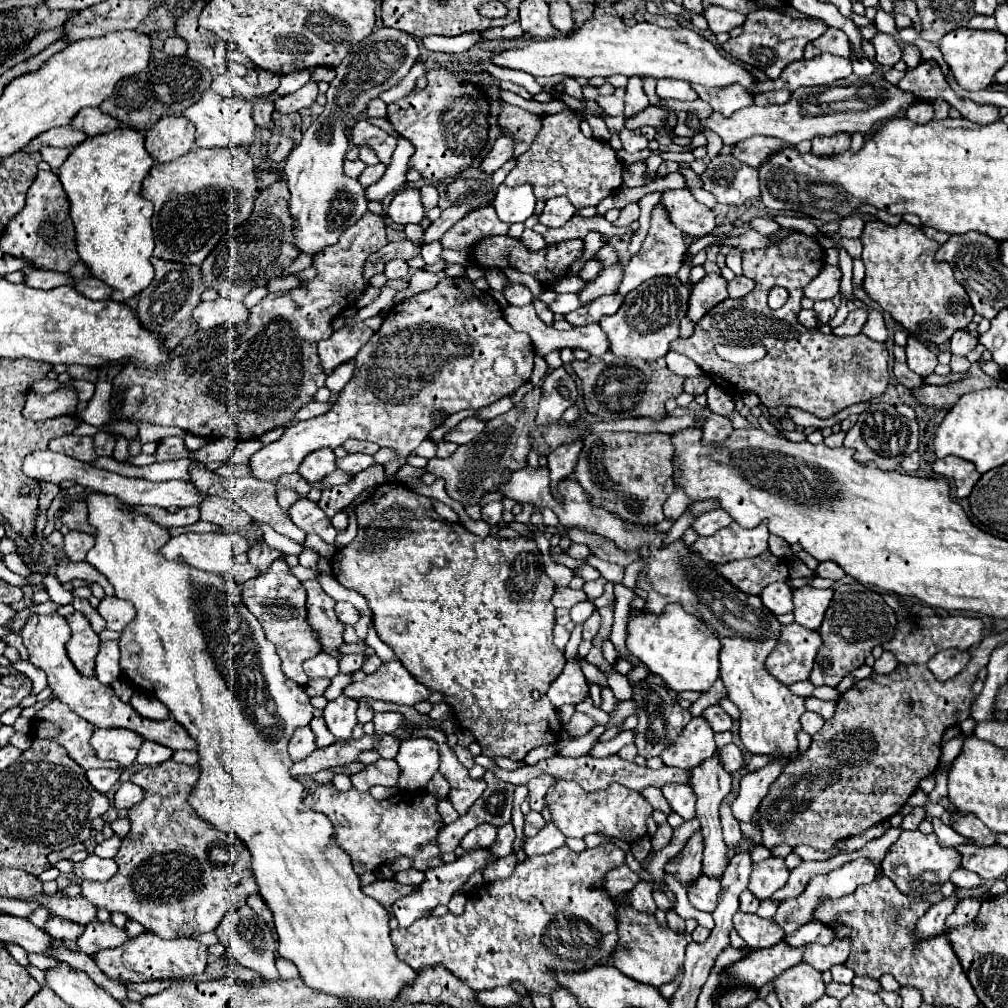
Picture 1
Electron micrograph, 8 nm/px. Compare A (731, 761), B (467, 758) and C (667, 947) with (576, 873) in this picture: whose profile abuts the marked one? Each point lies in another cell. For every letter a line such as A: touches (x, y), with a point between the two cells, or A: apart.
A: apart
B: apart
C: touches (617, 933)

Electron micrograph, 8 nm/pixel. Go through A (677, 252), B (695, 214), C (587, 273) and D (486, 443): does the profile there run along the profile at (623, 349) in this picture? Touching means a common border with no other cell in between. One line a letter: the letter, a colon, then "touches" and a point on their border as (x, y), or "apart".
A: touches (649, 278)
B: apart
C: apart
D: apart

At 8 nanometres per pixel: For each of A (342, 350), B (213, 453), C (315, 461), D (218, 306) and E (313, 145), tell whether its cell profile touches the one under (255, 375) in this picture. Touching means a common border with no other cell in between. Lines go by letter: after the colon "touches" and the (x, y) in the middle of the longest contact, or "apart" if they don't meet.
A: touches (318, 353)
B: touches (224, 436)
C: apart
D: touches (227, 323)
E: touches (340, 235)

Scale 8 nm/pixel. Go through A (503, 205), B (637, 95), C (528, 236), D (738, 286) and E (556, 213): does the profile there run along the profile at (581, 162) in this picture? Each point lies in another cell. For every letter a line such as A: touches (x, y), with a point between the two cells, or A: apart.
A: touches (523, 184)
B: apart
C: apart
D: apart
E: touches (566, 198)

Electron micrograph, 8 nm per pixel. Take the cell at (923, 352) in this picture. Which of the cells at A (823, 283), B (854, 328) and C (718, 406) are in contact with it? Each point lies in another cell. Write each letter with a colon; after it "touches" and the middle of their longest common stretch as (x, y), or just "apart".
A: apart
B: apart
C: apart

